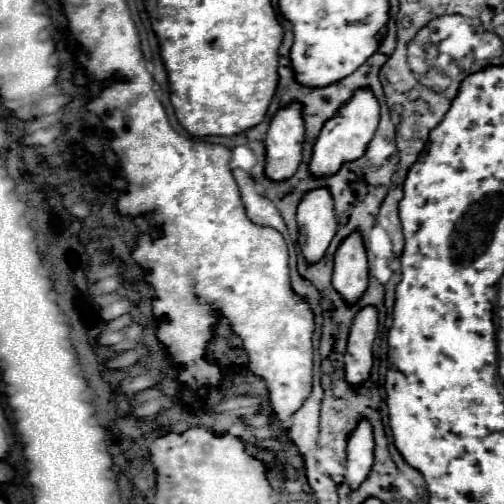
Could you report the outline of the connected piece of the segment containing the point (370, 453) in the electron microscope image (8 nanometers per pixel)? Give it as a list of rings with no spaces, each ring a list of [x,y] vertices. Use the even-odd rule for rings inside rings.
[[[362,420],[348,440],[348,462],[346,462],[346,482],[352,490],[368,478],[374,464],[374,436],[368,420]]]

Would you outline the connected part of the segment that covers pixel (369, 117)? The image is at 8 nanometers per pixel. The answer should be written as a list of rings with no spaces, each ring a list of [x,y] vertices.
[[[368,88],[358,90],[350,102],[346,102],[338,114],[326,122],[322,128],[316,144],[314,144],[314,154],[310,160],[310,174],[314,178],[330,178],[332,174],[338,174],[340,166],[354,162],[356,158],[362,158],[364,150],[368,148],[368,142],[372,140],[376,126],[378,126],[378,116],[380,116],[380,106],[374,98],[374,94]]]

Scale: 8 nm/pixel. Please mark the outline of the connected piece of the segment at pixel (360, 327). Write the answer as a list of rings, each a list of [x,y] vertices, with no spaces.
[[[372,306],[362,308],[350,328],[348,350],[344,356],[346,378],[348,378],[350,386],[360,388],[370,378],[372,364],[374,364],[372,344],[376,338],[376,330],[378,330],[376,308],[372,308]]]

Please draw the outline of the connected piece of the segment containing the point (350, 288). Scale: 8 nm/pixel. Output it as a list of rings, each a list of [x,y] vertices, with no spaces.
[[[358,232],[348,236],[334,256],[332,286],[344,298],[344,302],[348,302],[348,306],[356,304],[368,288],[366,250]]]

